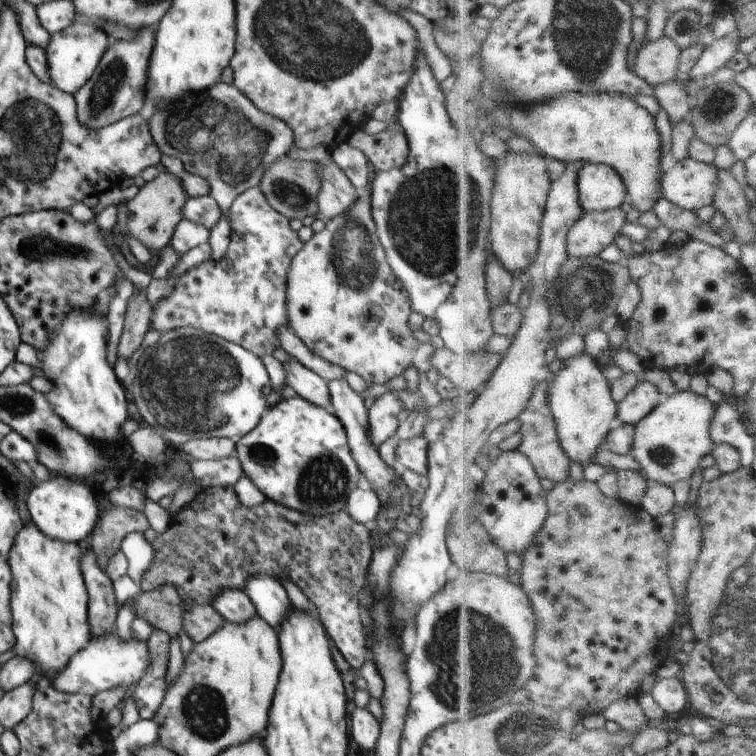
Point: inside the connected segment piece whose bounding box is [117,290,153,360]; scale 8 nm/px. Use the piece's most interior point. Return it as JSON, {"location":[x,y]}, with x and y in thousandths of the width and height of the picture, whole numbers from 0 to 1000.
{"location":[183,415]}

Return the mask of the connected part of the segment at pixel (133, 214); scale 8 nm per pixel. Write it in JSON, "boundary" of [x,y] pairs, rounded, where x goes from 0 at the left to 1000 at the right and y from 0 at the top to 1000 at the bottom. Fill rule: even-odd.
{"boundary":[[[221,225],[212,228],[202,238],[192,241],[177,262],[165,269],[169,274],[168,308],[188,320],[198,335],[210,337],[214,328],[225,323],[234,296],[245,288],[242,275],[249,263],[235,233]]]}

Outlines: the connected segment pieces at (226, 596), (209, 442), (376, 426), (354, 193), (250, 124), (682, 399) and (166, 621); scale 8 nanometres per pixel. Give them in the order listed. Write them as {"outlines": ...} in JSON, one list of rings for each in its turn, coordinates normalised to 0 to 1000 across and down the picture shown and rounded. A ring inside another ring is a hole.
{"outlines":[[[[294,780],[279,799],[295,817],[307,825],[323,825],[343,815],[324,783],[317,780]]],[[[266,578],[246,583],[238,594],[258,608],[282,610],[307,604],[311,601],[312,585],[299,578]]],[[[513,517],[499,526],[487,544],[489,585],[501,591],[520,577],[528,565],[526,548],[533,541],[532,529]]],[[[443,214],[421,216],[421,230],[426,233],[426,246],[421,257],[419,288],[433,295],[450,283],[458,283],[479,254],[458,235]]],[[[294,107],[270,122],[246,122],[228,138],[214,138],[197,156],[198,175],[213,204],[233,206],[241,213],[245,228],[267,233],[278,243],[278,259],[286,265],[302,294],[302,278],[310,263],[325,250],[343,246],[347,233],[358,217],[389,193],[388,175],[370,159],[341,146],[336,136],[308,111]]],[[[906,516],[881,525],[873,537],[843,561],[841,585],[835,601],[845,608],[857,630],[870,639],[909,639],[934,603],[943,603],[948,585],[939,577],[939,563],[950,534],[938,524]]],[[[214,775],[201,783],[188,782],[187,790],[177,796],[181,796],[180,813],[193,817],[202,831],[222,836],[225,843],[233,843],[241,833],[245,804],[230,775]]]]}

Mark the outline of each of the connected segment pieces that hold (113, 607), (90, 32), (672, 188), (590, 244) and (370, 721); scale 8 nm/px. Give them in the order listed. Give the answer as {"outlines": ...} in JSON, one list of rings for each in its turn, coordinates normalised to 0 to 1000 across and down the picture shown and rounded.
{"outlines":[[[[111,720],[106,751],[118,788],[115,811],[120,844],[151,839],[157,806],[148,776],[149,769],[146,769],[143,761],[132,754],[124,730],[115,725],[114,720]]],[[[104,25],[81,42],[69,45],[60,65],[67,111],[94,126],[103,122],[124,98],[135,73],[140,69],[140,61],[143,61],[142,44]]],[[[910,208],[896,214],[876,239],[877,261],[918,280],[942,271],[954,251],[954,224]]],[[[821,276],[774,282],[753,310],[753,335],[759,340],[794,339],[831,295],[831,283]]],[[[471,935],[464,943],[463,974],[479,992],[496,992],[504,967],[500,952],[485,937]]]]}

